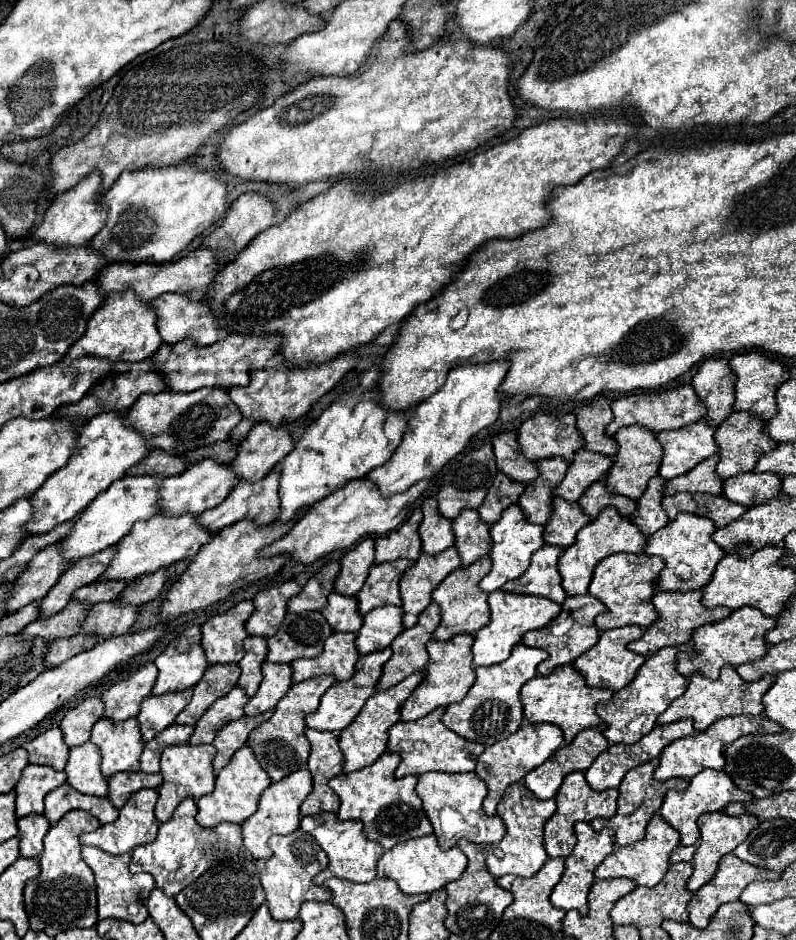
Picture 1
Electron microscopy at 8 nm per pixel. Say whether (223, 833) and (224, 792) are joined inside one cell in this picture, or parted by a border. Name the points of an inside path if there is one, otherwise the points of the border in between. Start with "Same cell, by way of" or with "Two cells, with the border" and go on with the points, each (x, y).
Two cells, with the border (195, 800), (198, 807), (196, 820), (200, 826), (213, 828), (224, 822), (242, 825)

